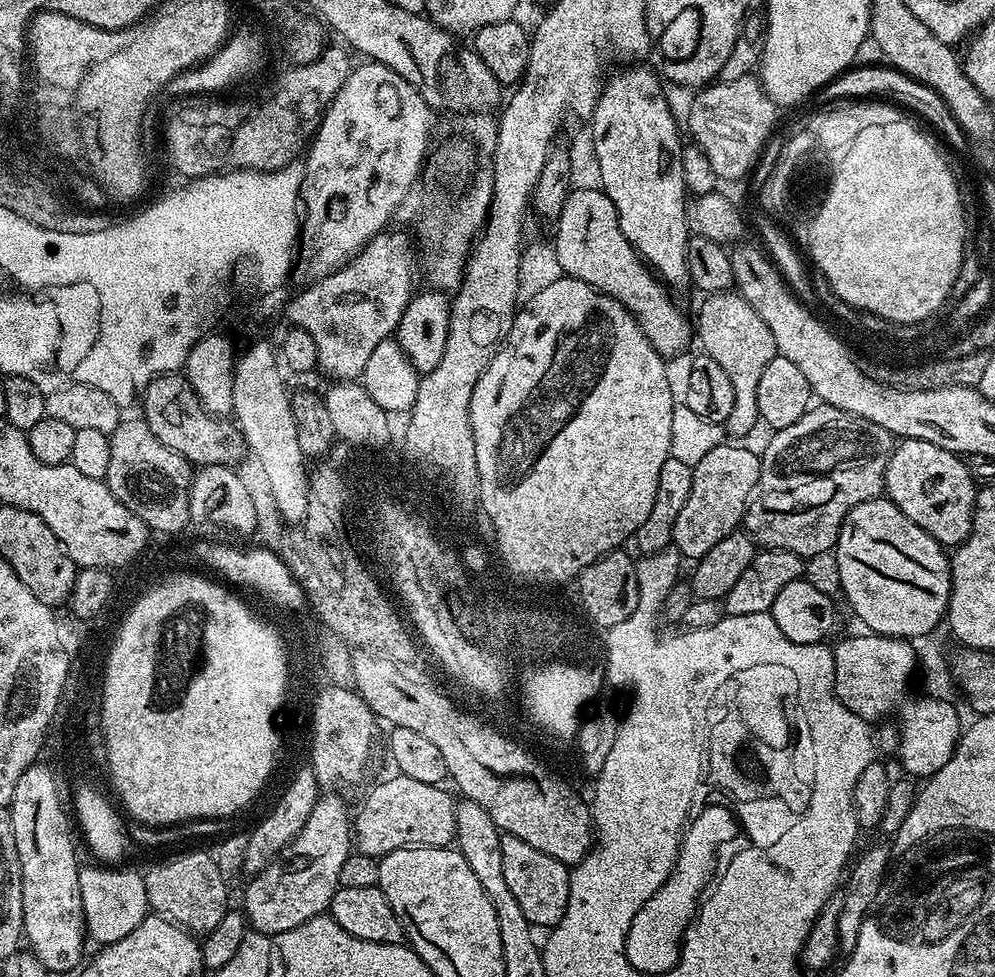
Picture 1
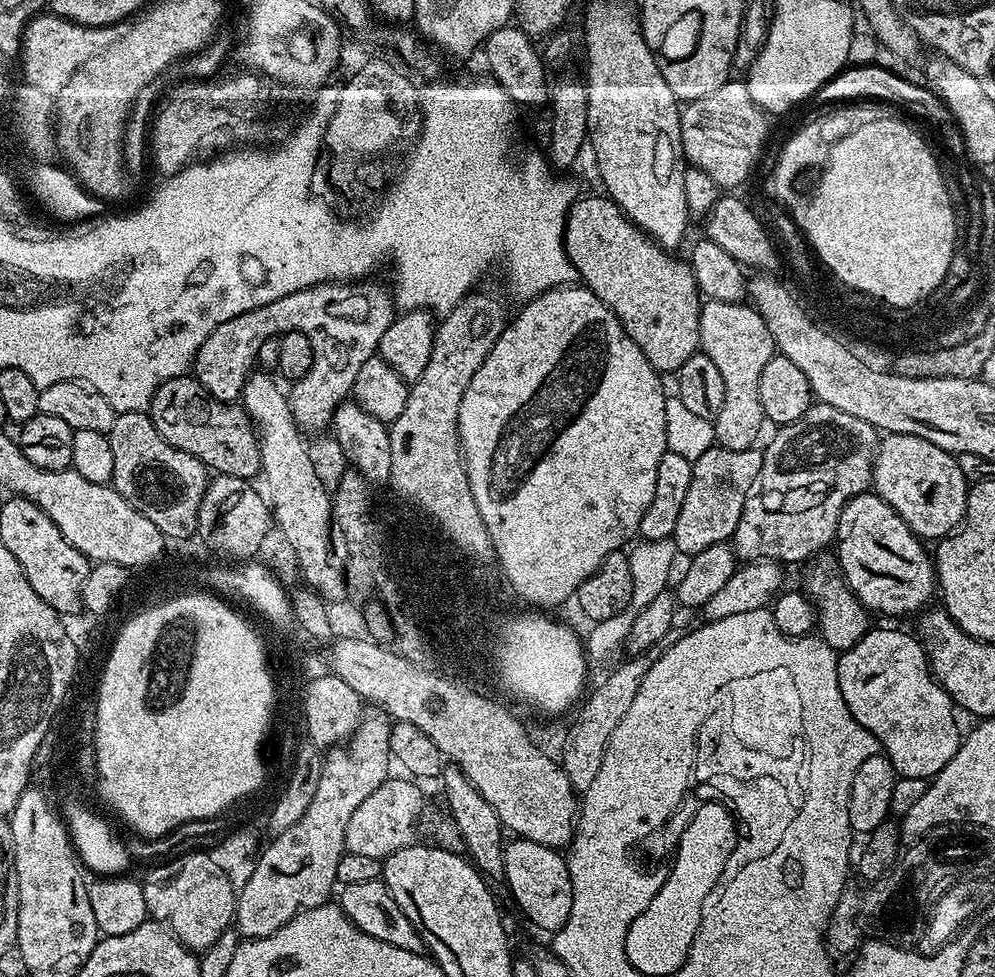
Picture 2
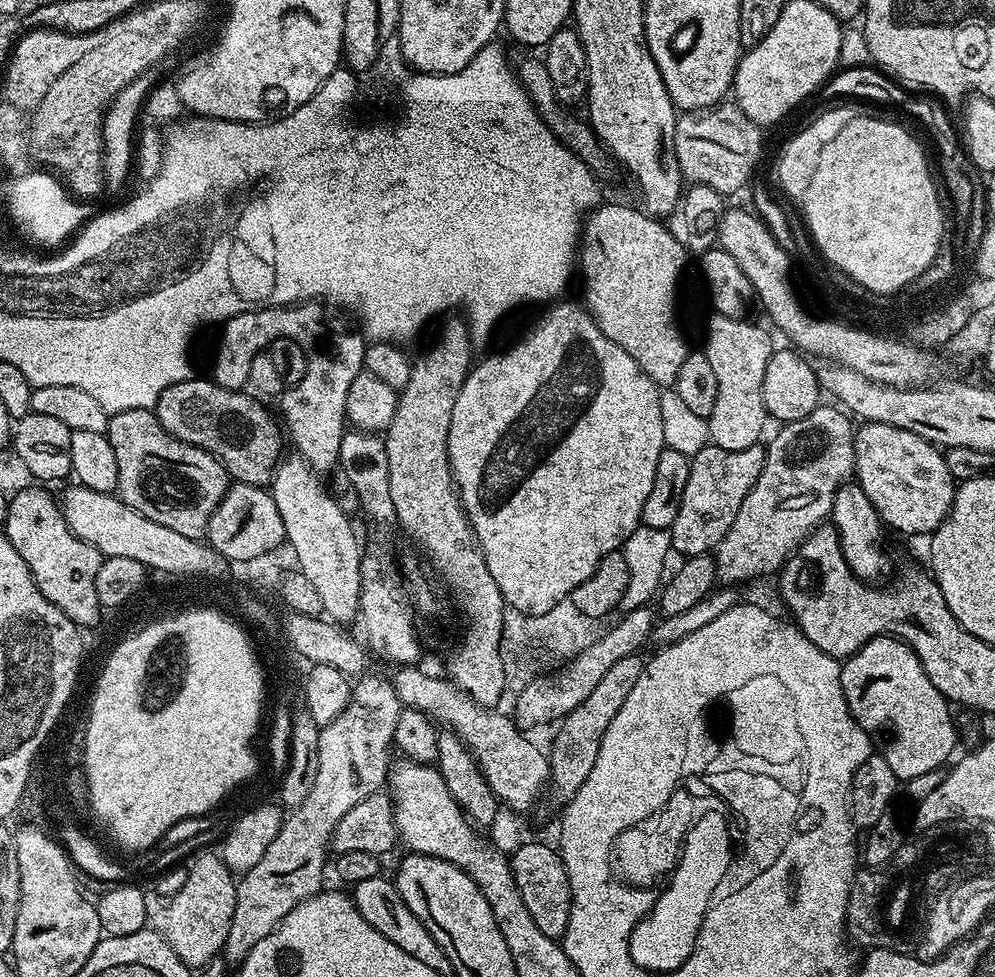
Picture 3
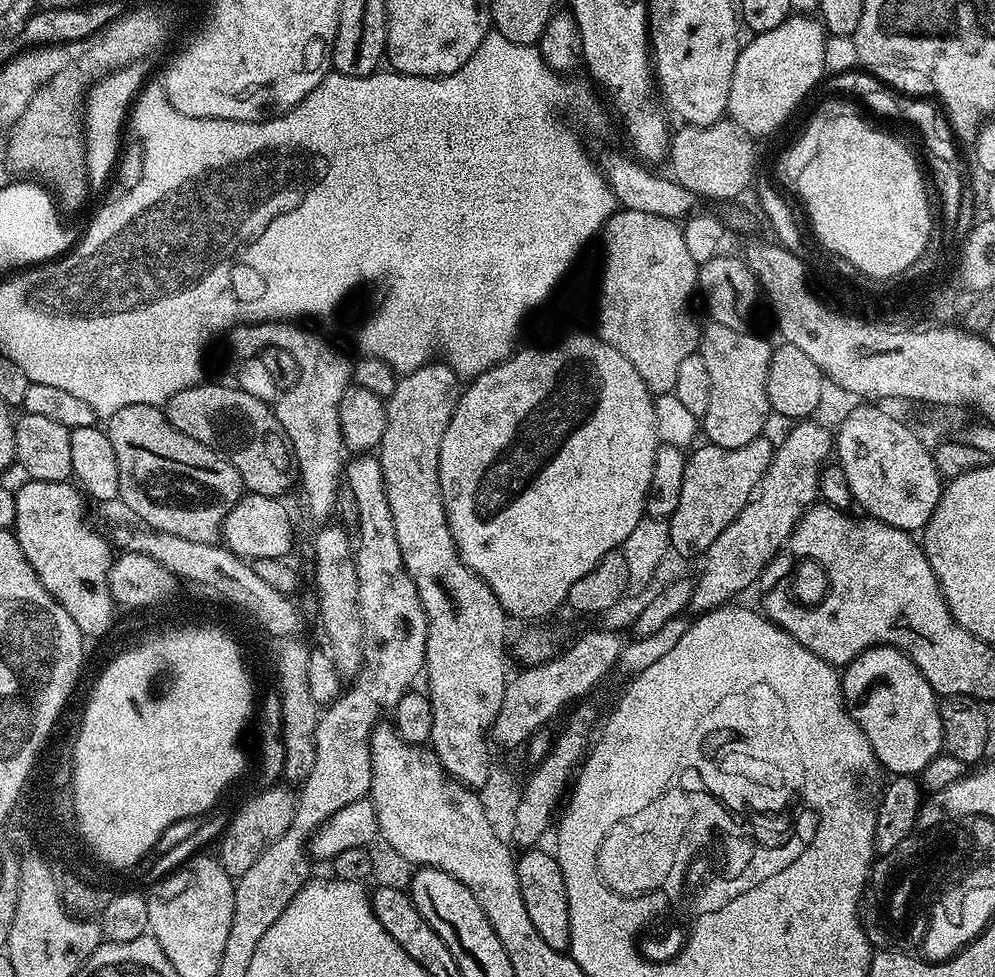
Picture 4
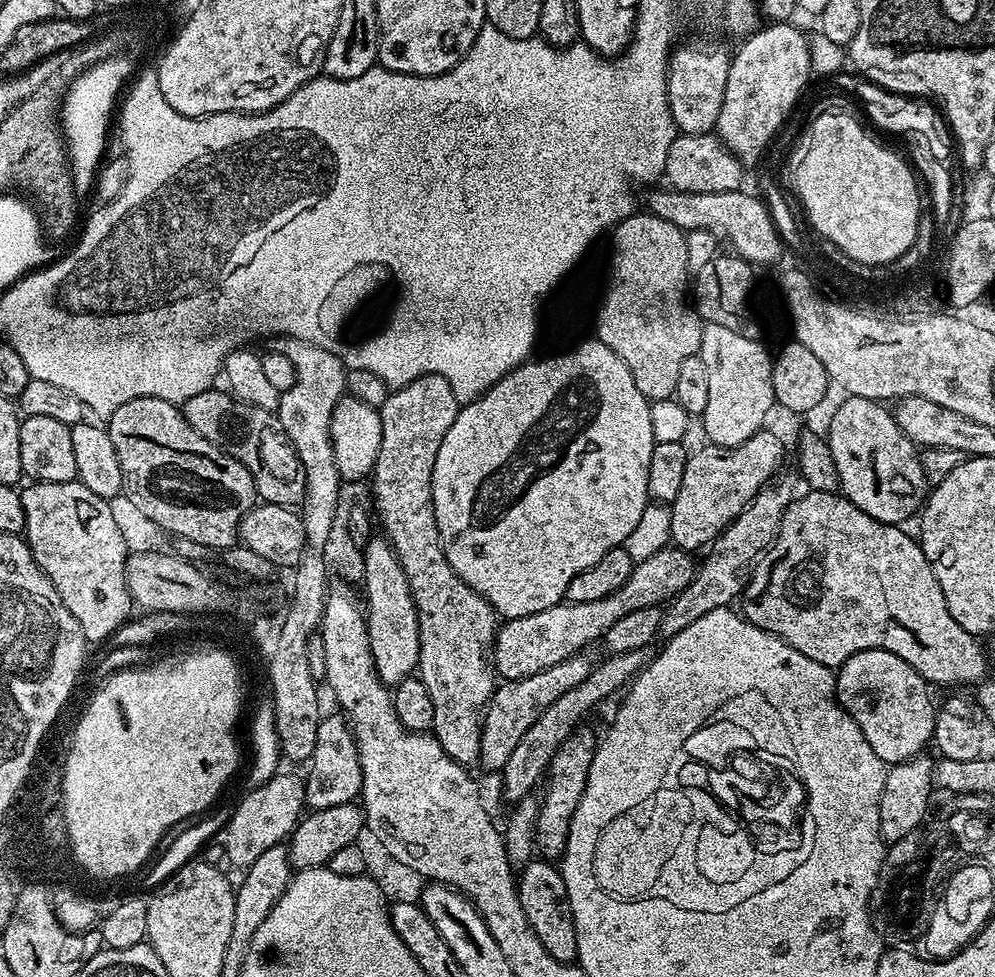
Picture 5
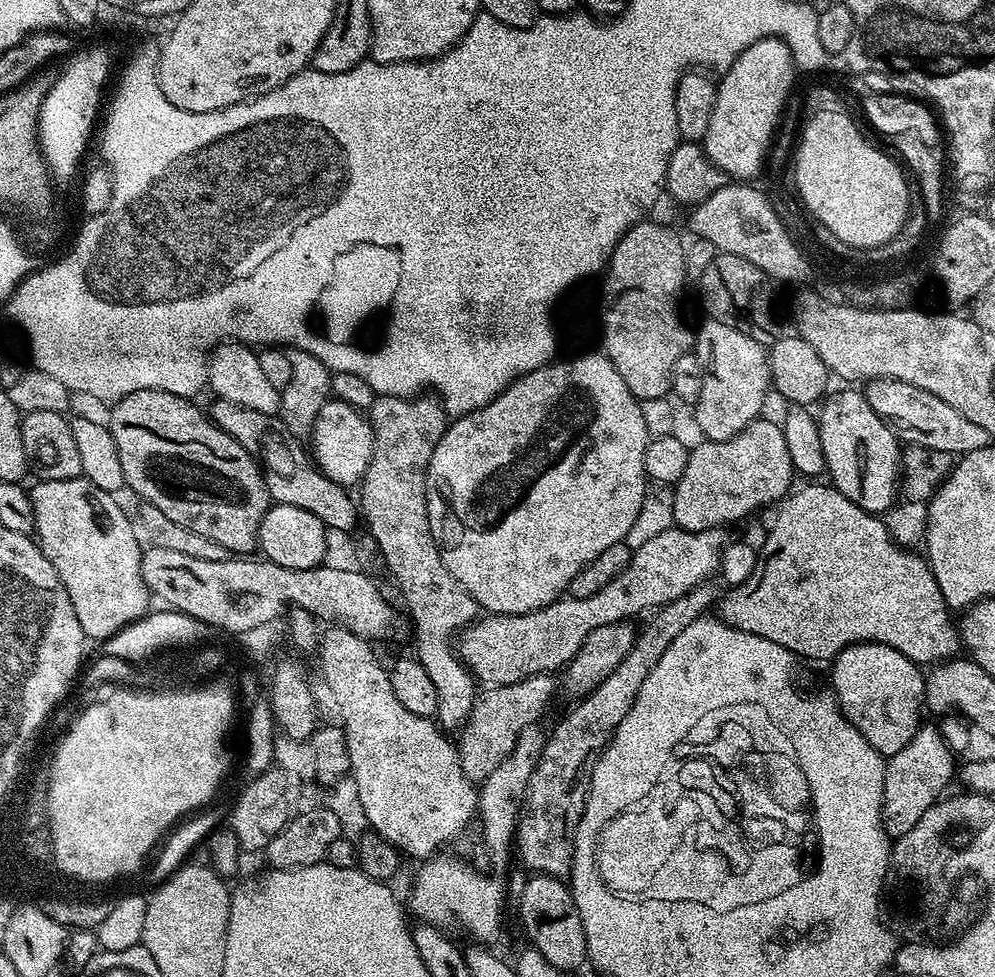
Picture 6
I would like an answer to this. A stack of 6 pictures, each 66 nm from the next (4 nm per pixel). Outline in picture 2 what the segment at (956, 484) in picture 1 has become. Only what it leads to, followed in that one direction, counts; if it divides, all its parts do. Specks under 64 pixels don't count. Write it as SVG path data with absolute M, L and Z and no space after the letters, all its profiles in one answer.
M897 432L885 435L879 441L874 453L871 487L877 496L882 497L896 511L902 518L902 522L906 522L906 526L910 526L912 533L925 542L939 542L944 537L952 535L964 523L964 511L968 505L969 482L962 474L956 456L934 446L934 442L926 442L926 438Z

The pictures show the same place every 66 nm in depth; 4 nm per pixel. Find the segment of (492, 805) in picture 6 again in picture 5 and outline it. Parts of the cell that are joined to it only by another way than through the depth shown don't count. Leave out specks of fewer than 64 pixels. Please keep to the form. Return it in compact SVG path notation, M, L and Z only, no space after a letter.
M639 648L629 652L613 652L603 657L605 660L601 664L597 663L592 669L592 673L578 686L566 690L546 710L542 710L540 717L522 734L522 742L514 746L514 754L506 762L502 770L504 779L503 795L517 802L529 795L533 791L532 787L536 783L541 783L542 777L547 773L548 763L554 758L554 754L562 746L562 742L567 740L573 732L581 727L580 719L587 714L591 708L596 708L607 696L612 696L616 691L619 693L639 672L641 672L650 659L648 648Z

